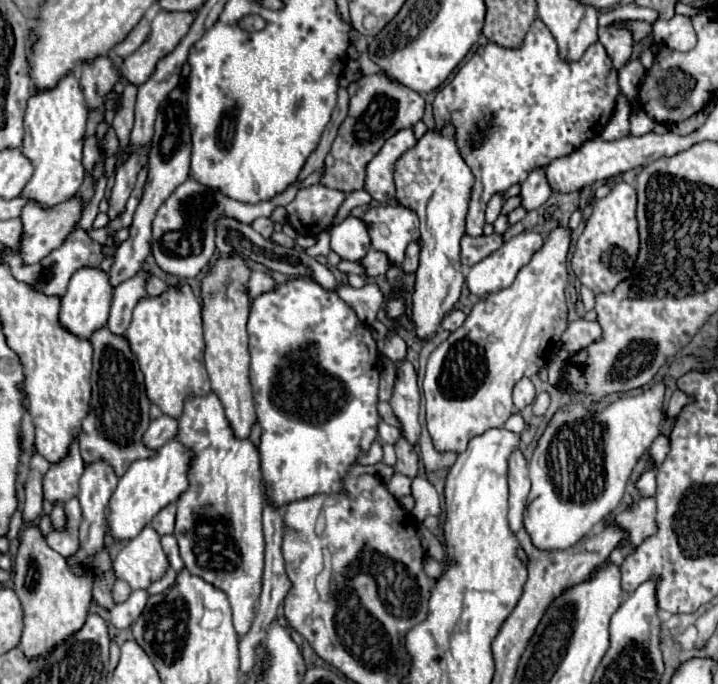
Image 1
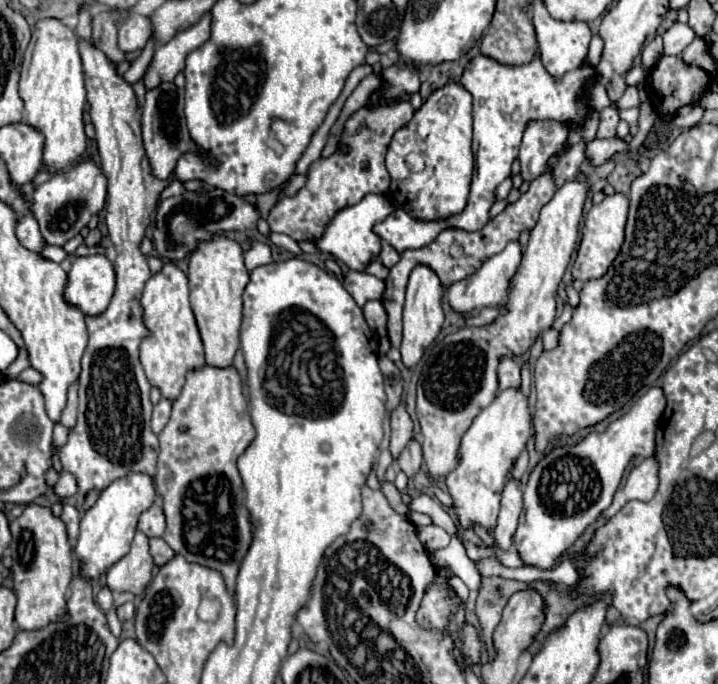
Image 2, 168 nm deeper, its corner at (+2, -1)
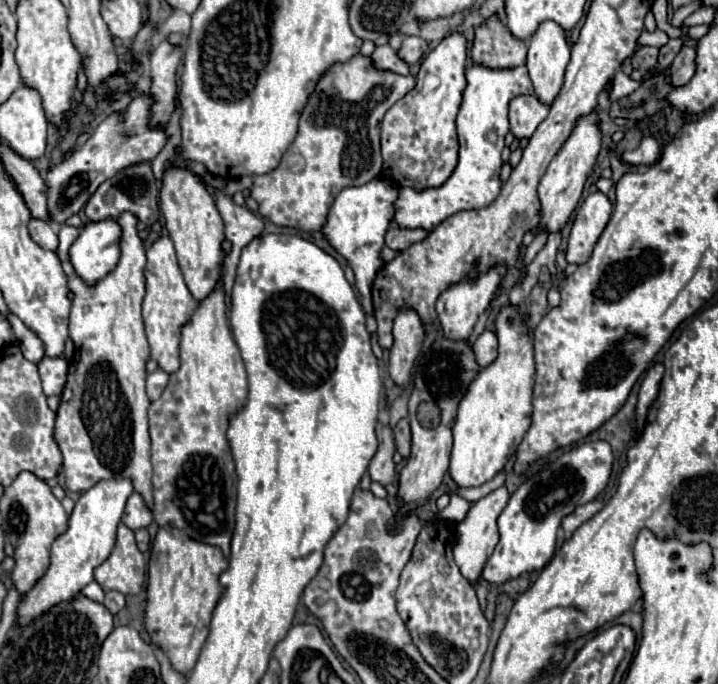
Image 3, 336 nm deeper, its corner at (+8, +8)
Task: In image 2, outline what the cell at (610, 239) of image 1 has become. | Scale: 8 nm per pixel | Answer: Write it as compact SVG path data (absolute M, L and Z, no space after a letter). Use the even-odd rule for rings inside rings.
M612 194L606 196L600 204L592 206L592 210L586 214L584 230L582 230L582 242L578 248L578 258L572 266L574 280L588 282L594 278L602 278L616 256L620 254L620 248L624 244L624 228L626 228L626 216L628 216L628 196L626 194Z

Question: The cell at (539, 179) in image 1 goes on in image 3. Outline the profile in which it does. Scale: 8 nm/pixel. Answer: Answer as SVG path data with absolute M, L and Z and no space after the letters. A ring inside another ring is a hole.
M518 95L510 101L510 131L518 139L532 137L532 131L536 131L544 115L548 115L548 107L534 95Z

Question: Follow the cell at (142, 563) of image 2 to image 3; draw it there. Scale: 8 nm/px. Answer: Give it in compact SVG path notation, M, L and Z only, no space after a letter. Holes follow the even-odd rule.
M118 525L116 545L110 557L94 569L94 579L104 591L114 589L124 595L136 595L146 581L146 559L136 547L134 531Z

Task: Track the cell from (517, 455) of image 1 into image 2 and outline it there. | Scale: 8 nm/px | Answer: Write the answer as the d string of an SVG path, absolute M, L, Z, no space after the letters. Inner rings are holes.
M510 478L504 486L498 524L496 524L496 530L492 532L498 548L508 550L512 546L520 512L522 512L522 482L516 478Z

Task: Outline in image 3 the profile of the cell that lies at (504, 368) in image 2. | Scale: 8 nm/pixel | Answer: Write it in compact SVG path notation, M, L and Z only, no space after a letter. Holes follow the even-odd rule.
M484 331L476 343L472 345L472 351L474 351L474 357L476 357L476 363L480 367L486 367L488 363L492 363L492 359L496 359L496 335L492 331Z

